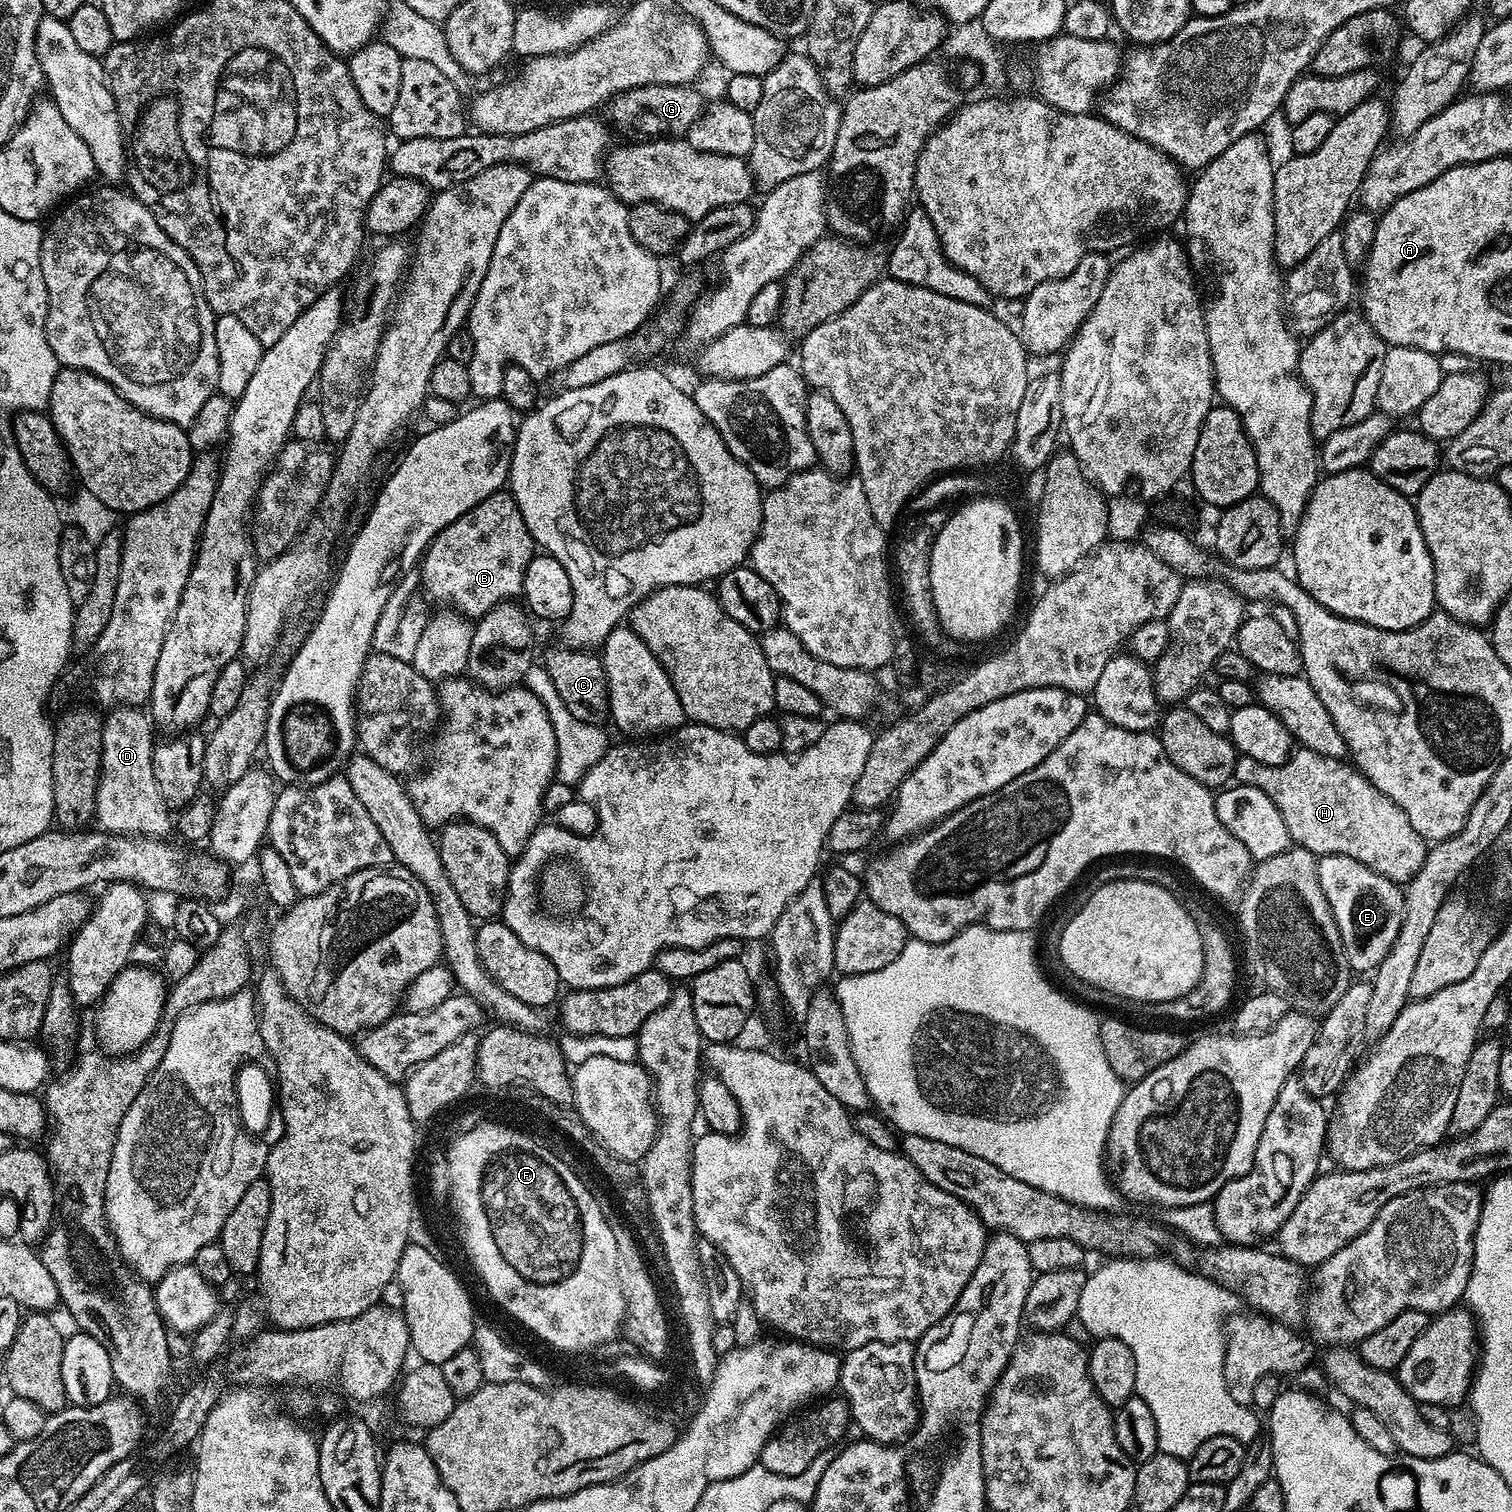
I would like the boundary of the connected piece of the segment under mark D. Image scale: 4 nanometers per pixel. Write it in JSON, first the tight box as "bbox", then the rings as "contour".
{"bbox":[95,706,174,838],"contour":[[[116,706],[111,709],[112,712],[109,716],[103,717],[104,733],[102,734],[102,752],[101,752],[101,770],[100,770],[100,784],[97,786],[96,796],[96,812],[95,812],[95,823],[99,825],[105,832],[113,832],[116,836],[134,836],[137,838],[164,838],[167,837],[167,832],[170,833],[174,828],[174,820],[170,815],[170,809],[168,804],[162,798],[160,793],[160,787],[158,782],[154,778],[154,766],[152,765],[152,755],[156,749],[158,743],[157,737],[152,737],[154,733],[154,721],[147,711],[141,710],[136,706]]]}

